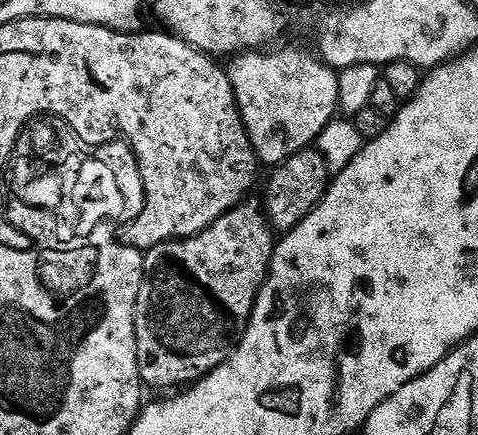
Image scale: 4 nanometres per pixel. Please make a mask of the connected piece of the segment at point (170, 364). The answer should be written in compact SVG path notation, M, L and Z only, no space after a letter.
M243 200L239 206L233 206L227 214L222 214L204 232L200 232L191 238L178 238L174 242L156 244L153 248L145 251L144 254L144 280L140 284L140 296L136 296L136 312L134 313L134 327L136 328L136 356L138 367L142 377L143 387L154 390L166 390L169 386L182 388L187 384L198 381L200 376L205 376L214 370L221 362L230 356L230 353L237 348L238 342L246 333L246 325L250 323L250 317L254 311L254 301L258 299L262 286L270 276L270 262L274 258L276 245L276 234L272 229L270 221L266 218L265 209L258 206L251 200Z

